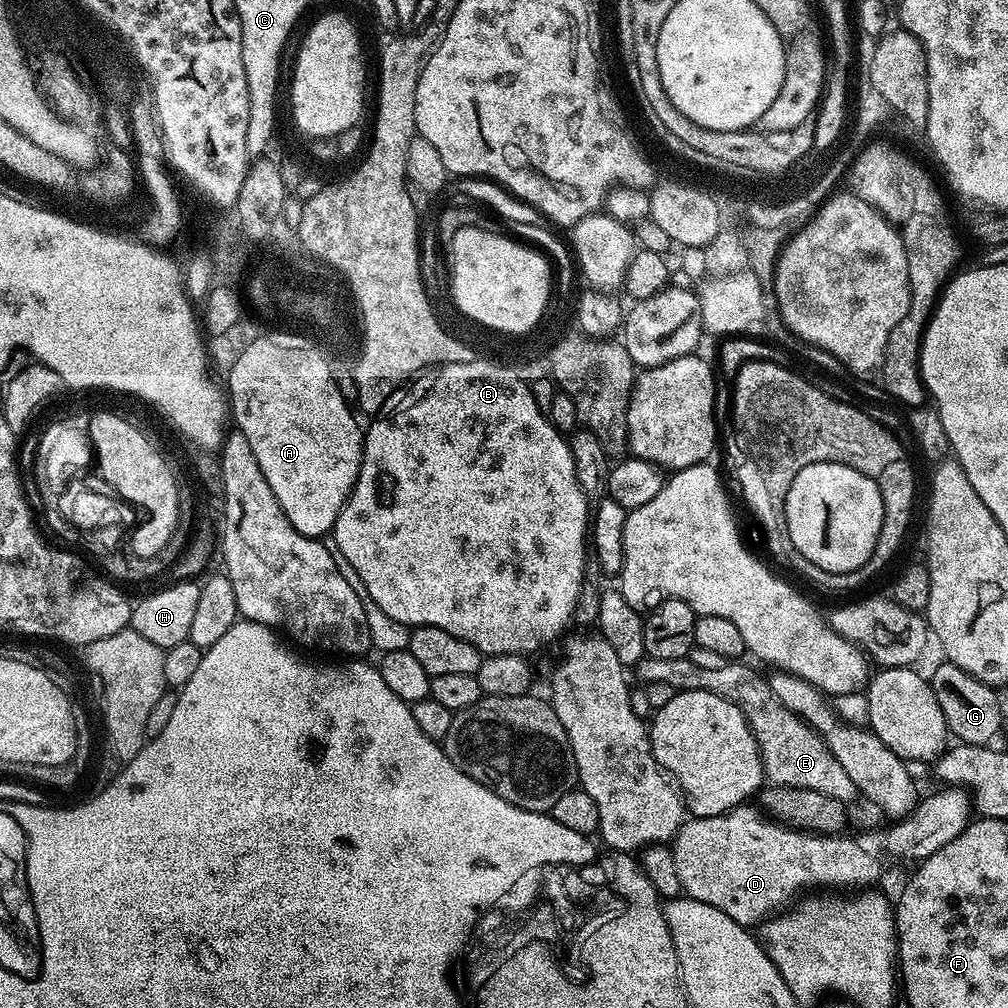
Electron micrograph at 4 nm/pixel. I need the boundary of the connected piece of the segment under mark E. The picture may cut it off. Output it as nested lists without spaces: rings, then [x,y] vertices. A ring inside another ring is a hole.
[[[648,656],[635,665],[634,672],[644,679],[641,681],[645,685],[670,682],[670,686],[682,692],[706,690],[710,694],[718,694],[734,702],[734,706],[742,710],[754,734],[762,758],[764,775],[769,785],[805,788],[845,802],[857,799],[858,793],[854,782],[850,782],[846,770],[838,766],[838,758],[834,758],[823,736],[811,724],[801,720],[795,712],[779,704],[772,693],[772,687],[768,685],[763,675],[760,677],[754,669],[740,663],[744,662],[730,662],[718,670],[706,670],[703,666],[694,666],[694,662],[690,662],[687,658],[667,660]]]

